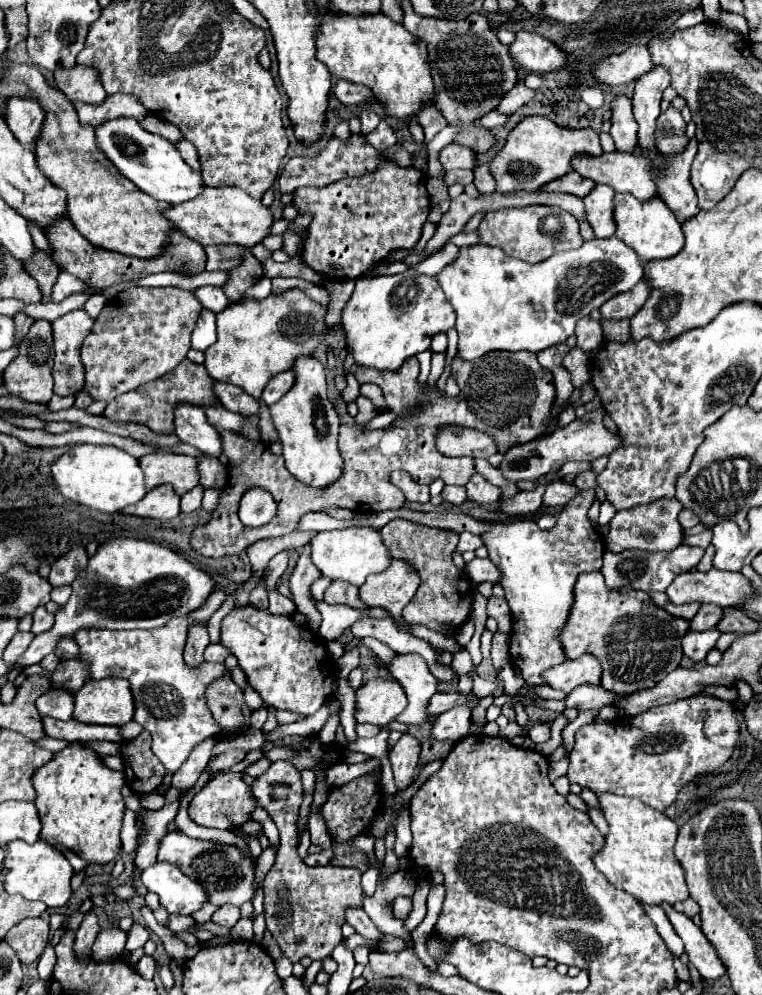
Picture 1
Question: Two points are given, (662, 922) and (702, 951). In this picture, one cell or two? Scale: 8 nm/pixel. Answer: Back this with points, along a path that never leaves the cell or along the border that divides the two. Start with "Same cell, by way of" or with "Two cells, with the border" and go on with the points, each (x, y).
Two cells, with the border (662, 906), (663, 910), (668, 914), (679, 938), (683, 941), (685, 952)

